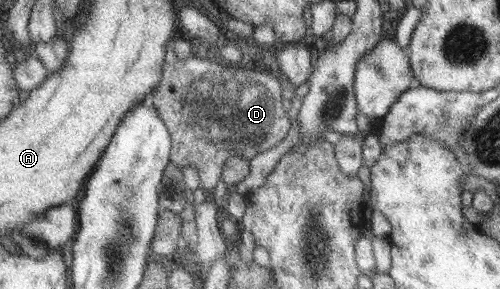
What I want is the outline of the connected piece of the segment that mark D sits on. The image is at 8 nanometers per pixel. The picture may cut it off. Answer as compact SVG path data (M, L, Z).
M170 49L163 67L159 87L146 98L169 125L172 135L171 160L178 167L195 166L200 174L201 188L211 197L217 182L223 178L225 162L240 156L252 159L281 142L291 130L291 122L281 104L281 84L270 74L256 72L244 65L224 64L214 57L206 60L194 56L185 61Z

